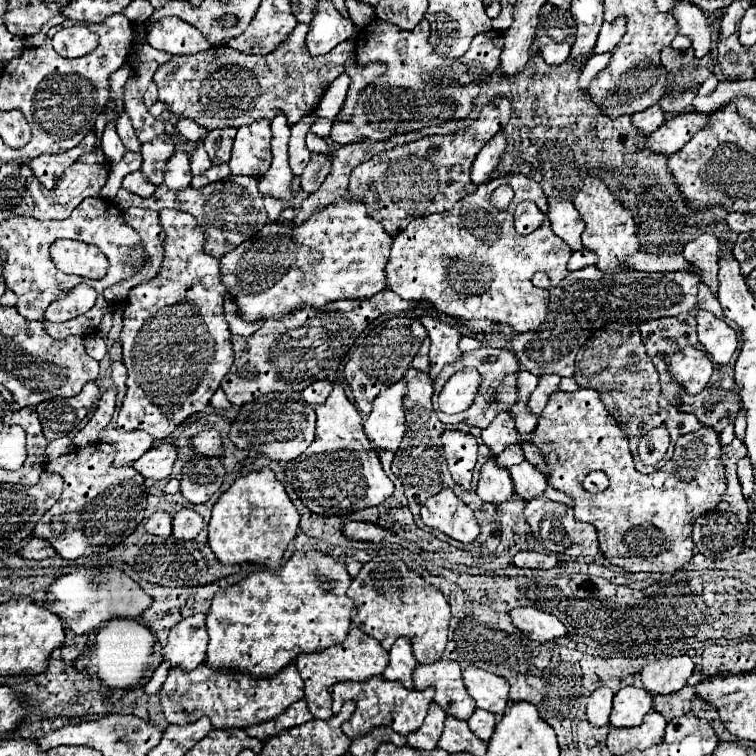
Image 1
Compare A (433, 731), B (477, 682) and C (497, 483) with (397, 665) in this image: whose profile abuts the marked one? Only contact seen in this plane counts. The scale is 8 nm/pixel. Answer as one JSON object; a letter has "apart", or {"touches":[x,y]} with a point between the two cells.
{"A":"apart","B":"apart","C":"apart"}

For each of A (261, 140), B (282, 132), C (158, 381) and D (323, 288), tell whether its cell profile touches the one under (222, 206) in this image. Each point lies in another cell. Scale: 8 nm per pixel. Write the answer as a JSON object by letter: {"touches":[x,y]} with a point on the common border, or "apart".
{"A":{"touches":[245,174]},"B":{"touches":[258,188]},"C":{"touches":[189,214]},"D":{"touches":[245,240]}}

